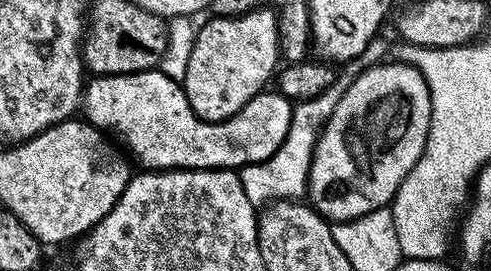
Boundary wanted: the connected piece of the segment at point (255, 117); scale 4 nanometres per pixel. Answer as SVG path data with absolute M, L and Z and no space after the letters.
M158 69L147 70L144 74L112 74L99 76L85 86L81 114L86 121L99 130L114 136L124 147L135 153L134 161L151 172L169 170L233 170L242 171L246 166L269 162L285 144L291 131L295 115L293 103L278 92L258 94L244 110L234 114L228 122L206 122L197 117L187 99L187 91L178 81Z

